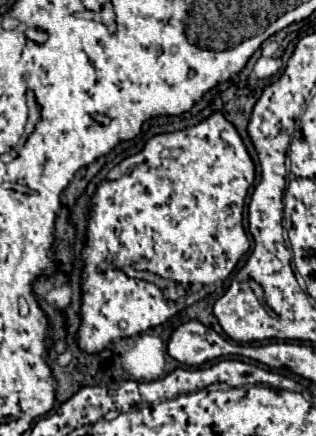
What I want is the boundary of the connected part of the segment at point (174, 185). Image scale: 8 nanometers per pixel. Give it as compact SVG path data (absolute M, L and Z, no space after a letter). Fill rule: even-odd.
M213 114L193 128L151 138L139 154L123 160L119 166L124 173L131 174L99 184L87 226L87 252L83 252L83 256L87 256L87 268L83 268L81 276L83 326L77 332L77 342L91 354L103 350L113 340L159 326L179 312L181 304L171 300L165 290L155 284L153 276L179 282L189 290L185 300L185 306L189 306L221 286L239 258L249 250L249 240L241 222L245 196L253 184L255 168L235 126L221 114ZM133 164L137 164L137 168L130 171Z

